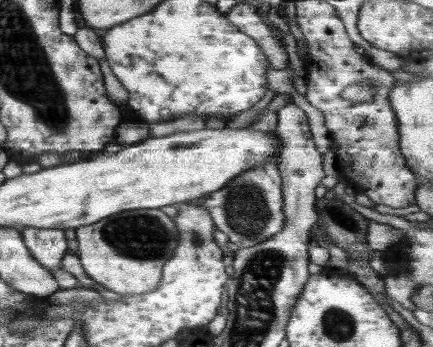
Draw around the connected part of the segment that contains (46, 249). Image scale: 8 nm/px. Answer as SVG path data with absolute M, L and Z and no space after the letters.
M25 226L20 233L31 257L52 272L61 269L61 261L69 253L63 231L61 228Z

